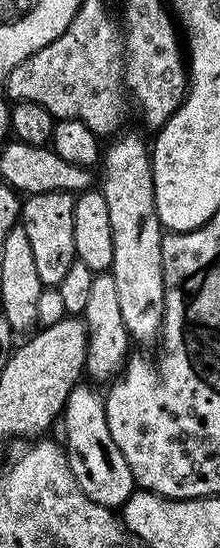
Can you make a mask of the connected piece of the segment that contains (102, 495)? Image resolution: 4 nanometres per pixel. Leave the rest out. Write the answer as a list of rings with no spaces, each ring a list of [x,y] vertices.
[[[80,383],[69,392],[62,416],[67,431],[64,448],[72,473],[88,499],[118,509],[136,491],[134,476],[108,429],[105,400],[92,388],[91,384]]]

